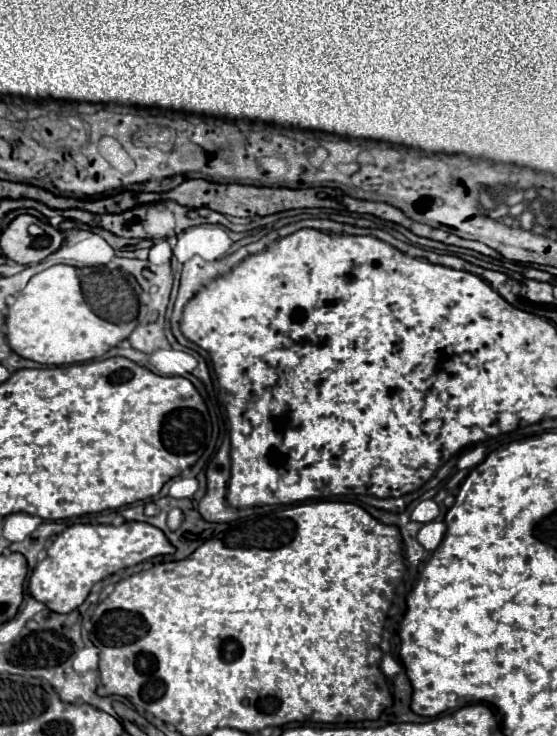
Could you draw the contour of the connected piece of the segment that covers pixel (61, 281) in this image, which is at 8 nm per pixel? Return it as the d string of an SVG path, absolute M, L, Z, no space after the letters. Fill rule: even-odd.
M54 265L34 275L28 281L28 285L14 297L14 303L10 305L10 313L6 319L8 343L14 353L42 365L72 365L98 359L108 349L128 339L128 335L134 331L138 323L138 299L130 289L130 285L126 281L122 283L122 279L120 281L116 279L116 289L112 285L110 289L106 287L84 289L86 287L84 275L88 271L86 269L84 273L80 271L82 269L70 265ZM88 293L92 293L94 299L90 299ZM112 297L116 299L116 305L120 305L120 309L118 307L114 309ZM130 301L132 309L128 309Z

